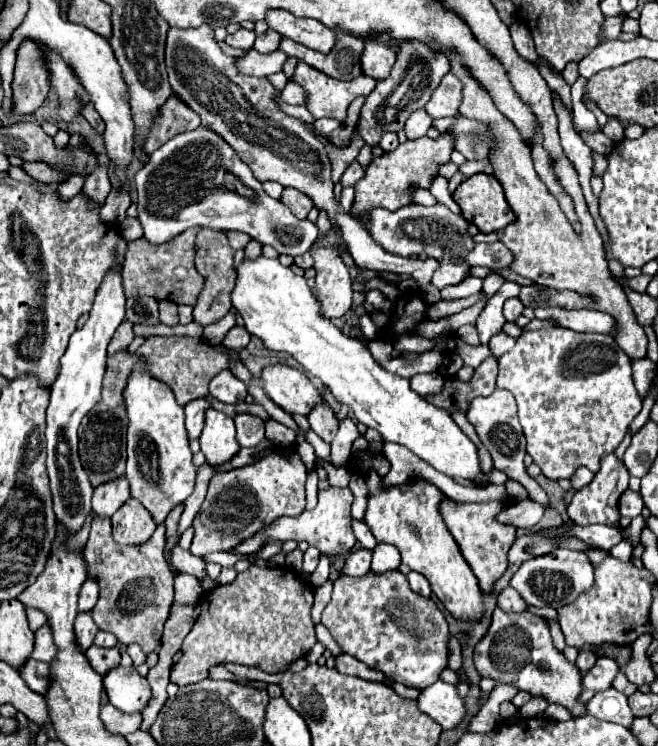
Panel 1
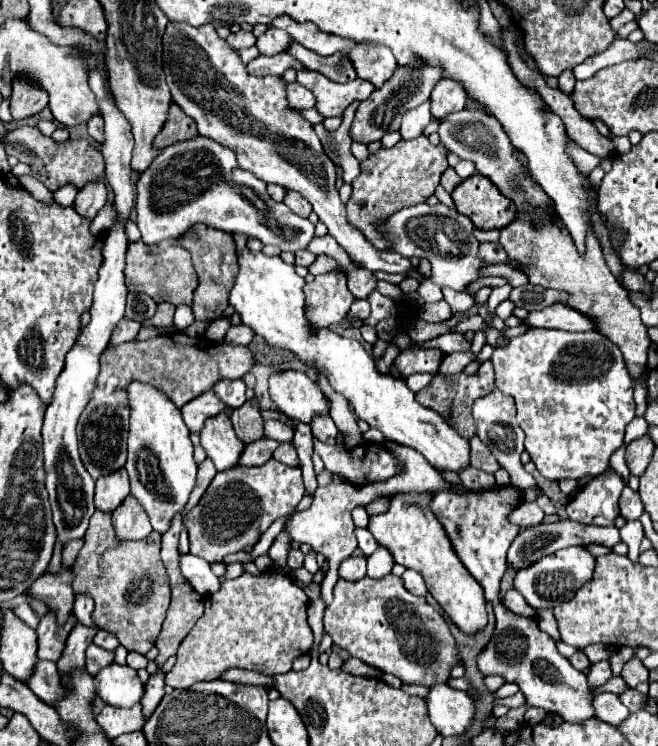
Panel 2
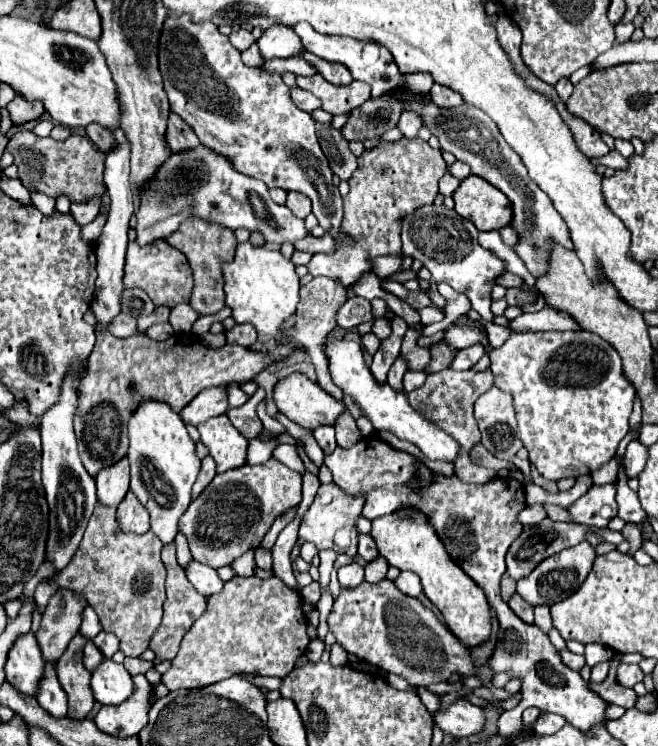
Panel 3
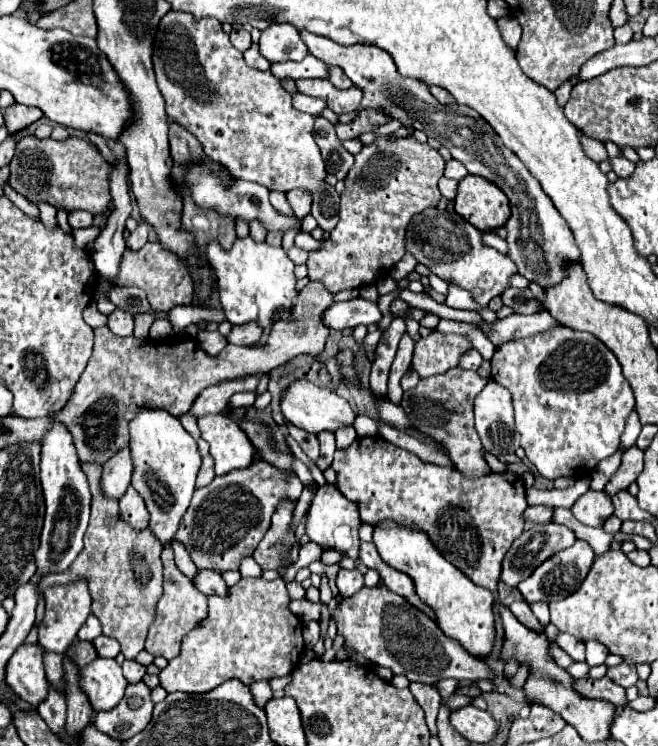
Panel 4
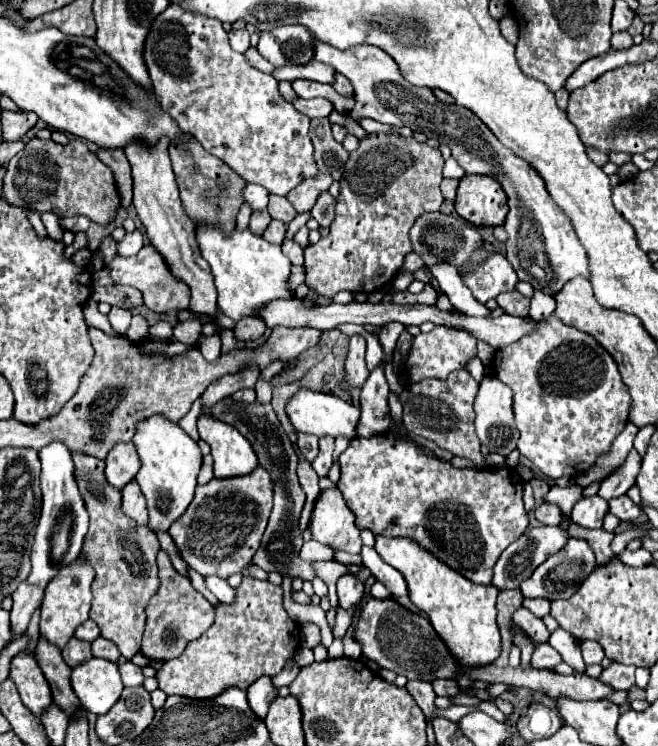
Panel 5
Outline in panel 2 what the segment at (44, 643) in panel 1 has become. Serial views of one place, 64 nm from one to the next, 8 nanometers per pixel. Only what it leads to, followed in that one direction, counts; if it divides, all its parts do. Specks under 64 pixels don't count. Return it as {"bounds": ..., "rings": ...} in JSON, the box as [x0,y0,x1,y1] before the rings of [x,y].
{"bounds":[36,612,76,662],"rings":[[[48,612],[36,632],[38,632],[38,656],[40,660],[52,660],[52,662],[58,662],[58,658],[62,656],[62,650],[66,646],[66,638],[70,634],[70,630],[74,628],[76,624],[76,616],[72,614],[68,618],[66,624],[58,624],[56,622],[56,616],[54,612]]]}

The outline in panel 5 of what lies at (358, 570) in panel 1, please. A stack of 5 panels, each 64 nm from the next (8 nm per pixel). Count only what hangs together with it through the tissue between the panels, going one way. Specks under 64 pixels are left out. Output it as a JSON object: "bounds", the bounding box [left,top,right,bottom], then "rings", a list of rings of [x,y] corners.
{"bounds":[338,574,364,612],"rings":[[[344,574],[338,580],[338,602],[344,610],[352,612],[360,604],[364,596],[364,584],[354,576],[354,574]]]}

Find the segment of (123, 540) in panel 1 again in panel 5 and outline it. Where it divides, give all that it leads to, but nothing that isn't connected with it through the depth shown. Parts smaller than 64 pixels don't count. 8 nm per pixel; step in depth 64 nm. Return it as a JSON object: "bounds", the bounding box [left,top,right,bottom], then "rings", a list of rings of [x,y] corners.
{"bounds":[122,480,148,524],"rings":[[[136,480],[128,482],[122,490],[122,510],[126,516],[136,520],[138,524],[148,524],[148,510],[146,510],[146,498],[140,492],[140,486]]]}

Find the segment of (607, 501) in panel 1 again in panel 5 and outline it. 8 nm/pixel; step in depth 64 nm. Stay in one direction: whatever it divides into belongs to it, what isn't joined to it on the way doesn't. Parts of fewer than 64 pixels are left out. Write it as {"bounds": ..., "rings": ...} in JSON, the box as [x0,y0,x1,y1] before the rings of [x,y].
{"bounds":[570,496,608,528],"rings":[[[600,496],[582,498],[574,510],[570,520],[582,528],[602,528],[604,514],[608,512],[608,502]]]}

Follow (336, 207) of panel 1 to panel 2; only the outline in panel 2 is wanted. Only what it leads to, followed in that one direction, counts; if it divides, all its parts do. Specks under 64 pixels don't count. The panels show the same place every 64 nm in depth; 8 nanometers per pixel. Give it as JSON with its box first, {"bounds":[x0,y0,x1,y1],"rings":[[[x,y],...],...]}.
{"bounds":[162,22,414,274],"rings":[[[168,22],[166,32],[162,36],[162,48],[164,48],[162,66],[166,72],[166,84],[170,86],[172,102],[176,106],[180,106],[180,110],[196,122],[200,136],[210,138],[210,140],[230,148],[236,154],[240,168],[252,172],[256,178],[264,180],[266,184],[278,184],[278,186],[284,186],[286,190],[300,192],[312,204],[320,222],[326,224],[328,234],[334,236],[334,240],[362,268],[372,270],[372,272],[382,270],[382,272],[390,272],[390,274],[414,272],[414,266],[410,264],[408,258],[400,256],[398,252],[390,252],[390,250],[380,252],[380,250],[372,248],[372,244],[368,244],[368,240],[364,240],[364,236],[360,236],[360,232],[356,232],[356,228],[352,228],[348,224],[344,204],[338,196],[338,190],[334,188],[336,168],[334,168],[332,160],[324,154],[322,144],[314,132],[314,126],[298,110],[294,110],[288,104],[286,82],[280,76],[254,76],[254,74],[250,74],[246,70],[246,66],[242,64],[238,52],[216,34],[212,24],[190,26],[188,22]]]}

